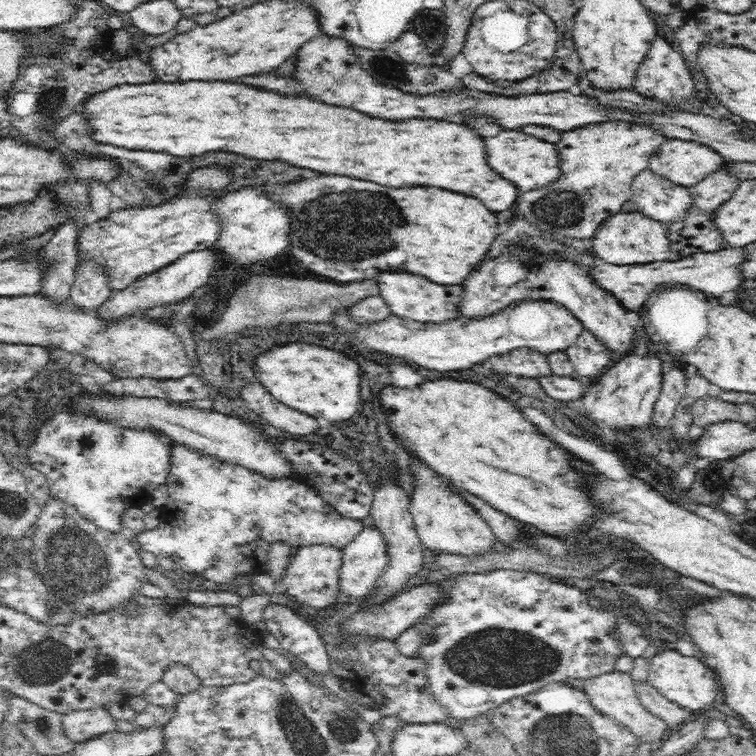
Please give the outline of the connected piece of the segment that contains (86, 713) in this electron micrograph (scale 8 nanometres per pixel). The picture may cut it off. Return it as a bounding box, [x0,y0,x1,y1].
[64,707,117,744]

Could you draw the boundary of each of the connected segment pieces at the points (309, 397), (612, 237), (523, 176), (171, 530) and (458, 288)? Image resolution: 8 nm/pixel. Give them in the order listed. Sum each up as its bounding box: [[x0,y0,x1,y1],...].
[[252,342,358,422],[594,212,668,265],[482,130,558,190],[138,444,363,585],[380,274,466,324]]

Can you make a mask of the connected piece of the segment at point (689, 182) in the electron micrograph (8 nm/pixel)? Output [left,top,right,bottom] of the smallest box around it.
[648,140,724,186]

